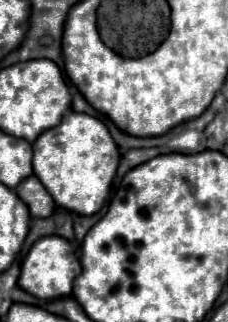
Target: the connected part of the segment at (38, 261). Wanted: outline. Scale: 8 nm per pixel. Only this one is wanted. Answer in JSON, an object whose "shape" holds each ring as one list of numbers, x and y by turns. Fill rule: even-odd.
{"shape":[[49,235,41,237,39,241,33,243,31,251,27,253,23,265,21,265,21,277,19,277,19,287,25,289,27,293,39,297,39,299,55,299,55,297,67,297,71,295,73,281,81,273,81,263,71,247,71,243,65,237,59,235]]}

